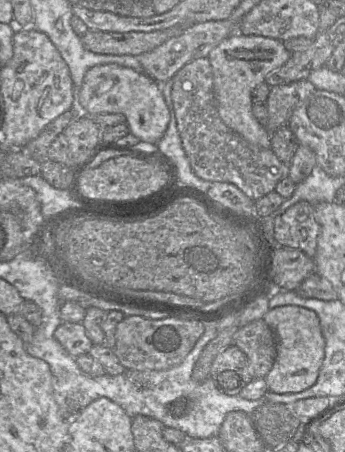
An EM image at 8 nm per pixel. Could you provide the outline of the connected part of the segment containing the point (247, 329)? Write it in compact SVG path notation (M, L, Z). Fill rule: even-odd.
M263 319L250 322L239 328L233 344L245 353L249 373L254 378L265 378L276 359L276 338Z

